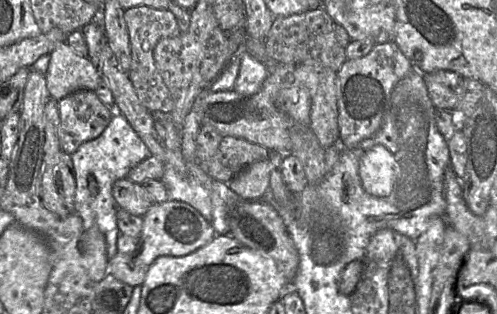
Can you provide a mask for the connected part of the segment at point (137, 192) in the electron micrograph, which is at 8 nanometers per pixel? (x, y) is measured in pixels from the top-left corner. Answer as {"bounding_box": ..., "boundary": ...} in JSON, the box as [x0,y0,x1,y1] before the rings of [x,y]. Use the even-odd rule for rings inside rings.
{"bounding_box":[112,178,153,216],"boundary":[[[122,178],[114,182],[112,194],[118,205],[136,216],[143,216],[153,202],[139,183],[128,178]]]}

